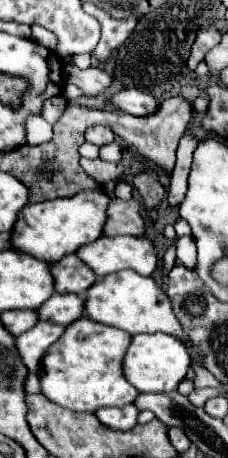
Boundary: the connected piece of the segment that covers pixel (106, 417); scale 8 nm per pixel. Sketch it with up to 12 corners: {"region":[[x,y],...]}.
{"region":[[134,404],[100,408],[94,414],[108,428],[130,430],[140,410]]}

